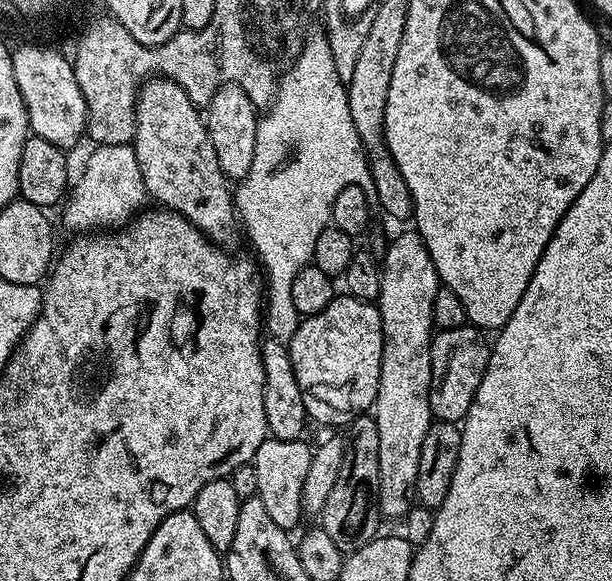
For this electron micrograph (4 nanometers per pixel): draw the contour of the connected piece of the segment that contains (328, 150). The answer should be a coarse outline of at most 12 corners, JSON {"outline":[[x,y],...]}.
{"outline":[[328,37],[303,42],[233,192],[289,344],[344,185],[374,190]]}

